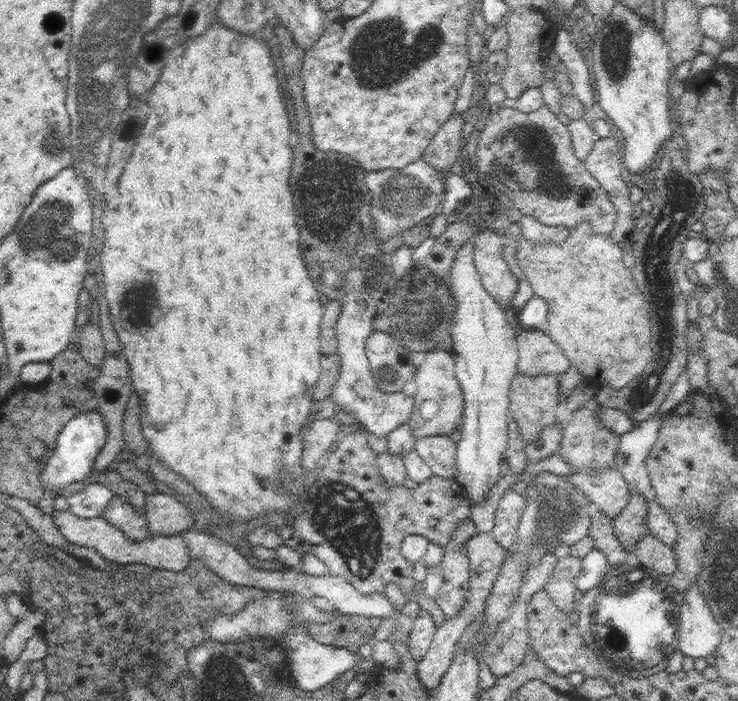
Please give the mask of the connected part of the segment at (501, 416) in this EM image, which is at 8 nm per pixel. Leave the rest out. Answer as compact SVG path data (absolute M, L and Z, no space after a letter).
M467 240L457 250L449 272L449 290L455 300L455 316L451 324L455 378L463 392L463 422L459 424L461 438L457 442L455 466L457 486L465 492L465 504L477 506L499 480L501 460L507 450L507 418L509 418L509 388L517 374L517 334L505 320L505 308L499 306L483 288L473 264L473 240Z

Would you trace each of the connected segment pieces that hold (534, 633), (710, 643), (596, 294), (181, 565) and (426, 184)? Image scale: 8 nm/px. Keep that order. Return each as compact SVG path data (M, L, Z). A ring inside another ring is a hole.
M539 590L531 596L531 600L527 602L525 614L527 614L527 632L531 638L529 644L549 670L553 670L561 678L569 676L571 672L579 672L585 678L603 674L607 664L593 654L593 650L585 644L579 628L575 624L571 624L569 616L551 602L551 598L545 594L545 590Z
M697 582L683 592L683 600L677 606L677 650L689 658L707 658L721 642L721 626L715 620L709 604L703 600Z
M583 220L561 240L557 246L555 242L533 244L525 238L517 240L515 258L523 272L523 278L529 280L533 296L541 296L549 310L547 310L547 334L549 338L561 348L561 352L577 366L583 378L591 386L609 386L613 390L621 390L629 384L637 374L641 374L653 358L651 346L651 318L649 318L649 304L643 292L639 292L631 270L623 264L625 250L611 240L609 234L595 234L591 232L589 220Z
M51 512L51 518L55 522L55 526L59 528L59 532L65 536L67 542L77 544L77 546L87 546L97 550L107 562L117 562L117 564L145 564L151 570L169 570L169 572L183 572L187 568L187 562L191 560L187 544L183 540L181 534L175 536L151 536L147 540L131 540L127 538L119 528L115 528L113 524L105 522L103 518L91 518L91 520L83 520L77 518L69 512Z
M417 160L401 170L379 170L379 172L367 172L365 184L371 192L371 198L375 204L371 206L371 220L375 228L375 238L385 242L393 238L395 234L419 224L423 218L437 214L445 196L445 184L443 174L437 172L433 166L429 166L425 160Z

